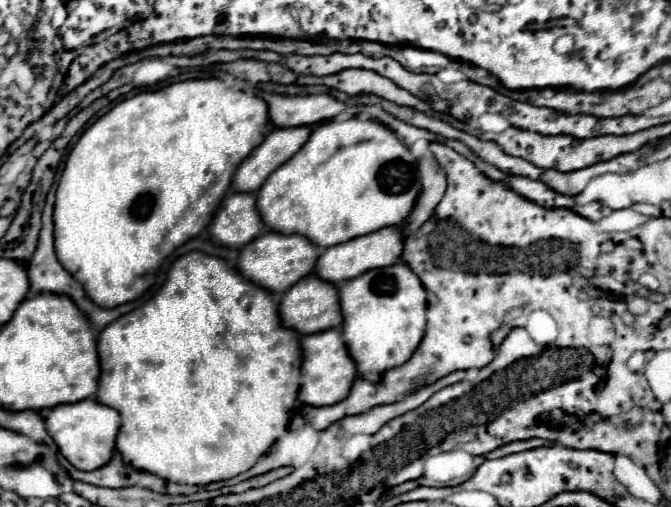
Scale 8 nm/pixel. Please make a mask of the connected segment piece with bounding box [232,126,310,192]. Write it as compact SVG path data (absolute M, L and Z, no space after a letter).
M294 126L294 128L274 128L258 150L238 166L232 188L236 192L258 192L266 178L282 166L282 162L290 160L310 138L308 126Z

